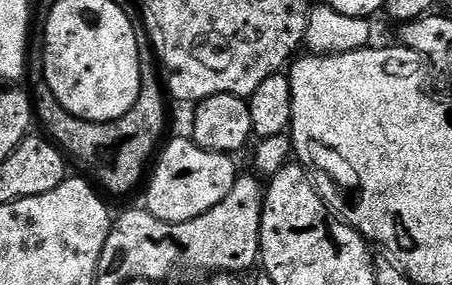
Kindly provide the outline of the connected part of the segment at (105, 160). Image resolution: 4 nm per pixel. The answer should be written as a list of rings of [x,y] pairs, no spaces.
[[[138,31],[137,43],[141,46],[141,93],[135,106],[131,106],[131,110],[127,110],[123,118],[93,124],[89,120],[80,120],[78,116],[72,116],[61,105],[59,98],[51,94],[48,84],[38,83],[37,96],[35,92],[35,116],[39,124],[46,128],[44,131],[48,139],[52,140],[72,163],[74,160],[86,172],[82,173],[90,181],[100,185],[106,193],[114,192],[117,196],[127,195],[140,182],[141,175],[144,172],[146,175],[162,143],[161,135],[165,132],[167,89],[163,83],[163,73],[148,31]]]

